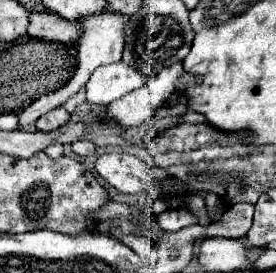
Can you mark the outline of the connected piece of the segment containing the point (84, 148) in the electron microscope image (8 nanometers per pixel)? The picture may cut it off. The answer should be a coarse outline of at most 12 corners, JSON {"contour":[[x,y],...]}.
{"contour":[[75,140],[71,144],[77,156],[91,156],[95,144],[91,140]]}

